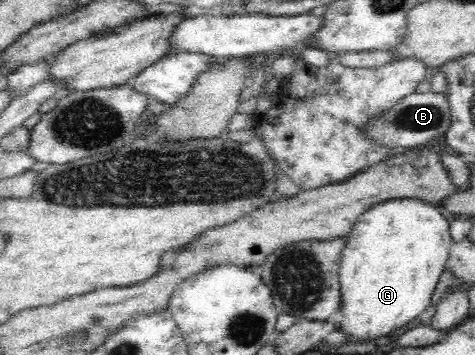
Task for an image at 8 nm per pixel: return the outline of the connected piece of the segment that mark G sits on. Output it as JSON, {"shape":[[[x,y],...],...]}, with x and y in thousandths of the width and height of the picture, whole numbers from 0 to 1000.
{"shape":[[[832,558],[796,575],[783,577],[768,600],[752,620],[745,642],[733,656],[733,682],[726,685],[718,713],[718,746],[714,755],[714,800],[718,808],[718,876],[722,879],[722,901],[718,904],[716,927],[720,935],[737,946],[747,946],[758,955],[789,955],[800,946],[823,941],[836,924],[867,904],[869,899],[893,882],[901,865],[909,865],[905,845],[914,831],[918,797],[926,777],[935,769],[939,741],[945,727],[945,701],[954,690],[952,656],[947,656],[947,623],[952,608],[939,597],[928,577],[909,575],[905,566],[888,563],[888,558]]]}

